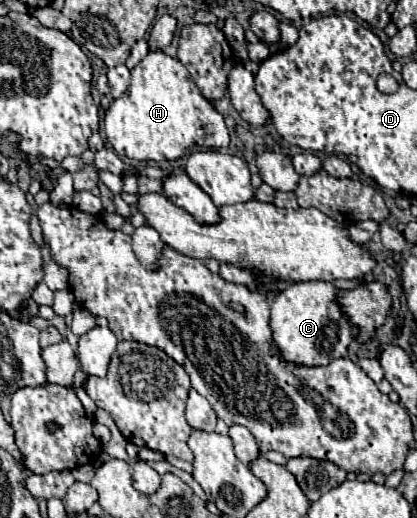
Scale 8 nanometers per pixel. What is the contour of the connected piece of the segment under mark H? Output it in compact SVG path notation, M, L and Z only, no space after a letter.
M149 52L131 70L129 90L113 100L113 106L109 106L103 124L113 150L139 162L177 160L191 146L229 146L229 132L223 116L201 96L187 68L177 58L163 52Z

